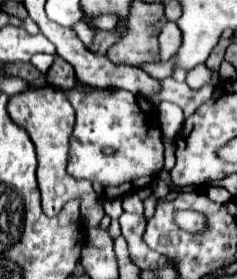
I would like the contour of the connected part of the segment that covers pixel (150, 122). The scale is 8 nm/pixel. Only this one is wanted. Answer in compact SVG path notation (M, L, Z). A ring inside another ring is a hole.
M75 88L65 94L79 114L71 136L67 164L67 172L75 180L89 180L93 190L107 200L133 194L159 176L163 170L163 144L155 106L151 106L143 96L125 90L109 92L97 88ZM109 148L115 152L107 154Z

